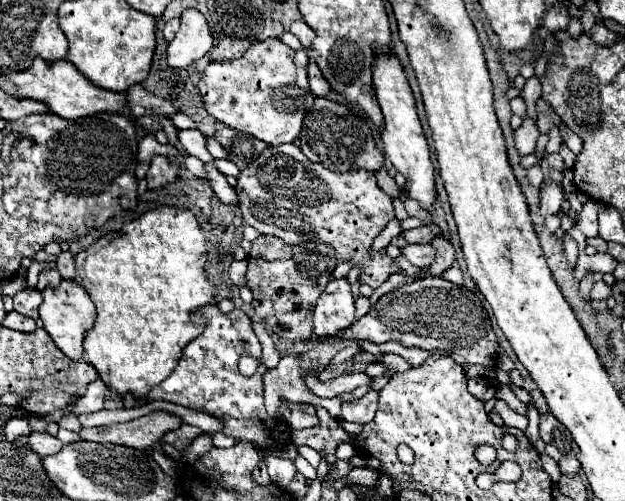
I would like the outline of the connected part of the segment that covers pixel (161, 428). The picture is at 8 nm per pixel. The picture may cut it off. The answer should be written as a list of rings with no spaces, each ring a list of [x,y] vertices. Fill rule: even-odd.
[[[157,410],[147,416],[111,428],[83,428],[79,434],[83,436],[83,440],[113,442],[113,444],[125,444],[137,450],[145,450],[153,444],[159,444],[161,436],[165,436],[171,430],[177,430],[181,424],[183,420],[179,416]]]

